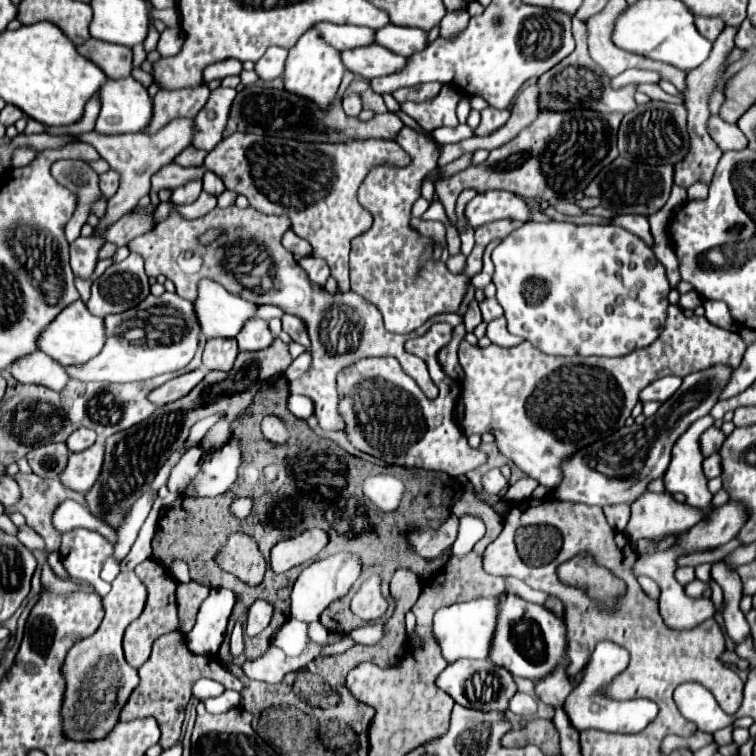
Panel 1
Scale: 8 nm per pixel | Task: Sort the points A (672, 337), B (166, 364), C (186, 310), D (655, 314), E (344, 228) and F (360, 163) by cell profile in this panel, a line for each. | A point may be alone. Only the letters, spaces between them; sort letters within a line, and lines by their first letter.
A
B C
D
E F

